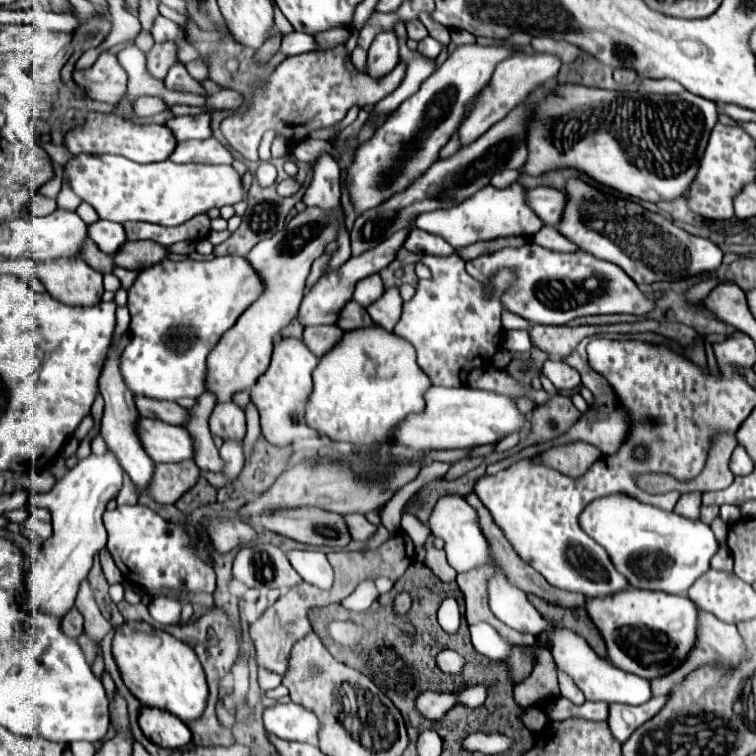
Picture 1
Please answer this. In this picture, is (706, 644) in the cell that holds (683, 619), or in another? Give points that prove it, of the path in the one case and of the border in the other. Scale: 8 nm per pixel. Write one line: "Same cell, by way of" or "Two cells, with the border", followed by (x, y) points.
Two cells, with the border (650, 681), (669, 674), (687, 658), (694, 642), (697, 640), (697, 609)

